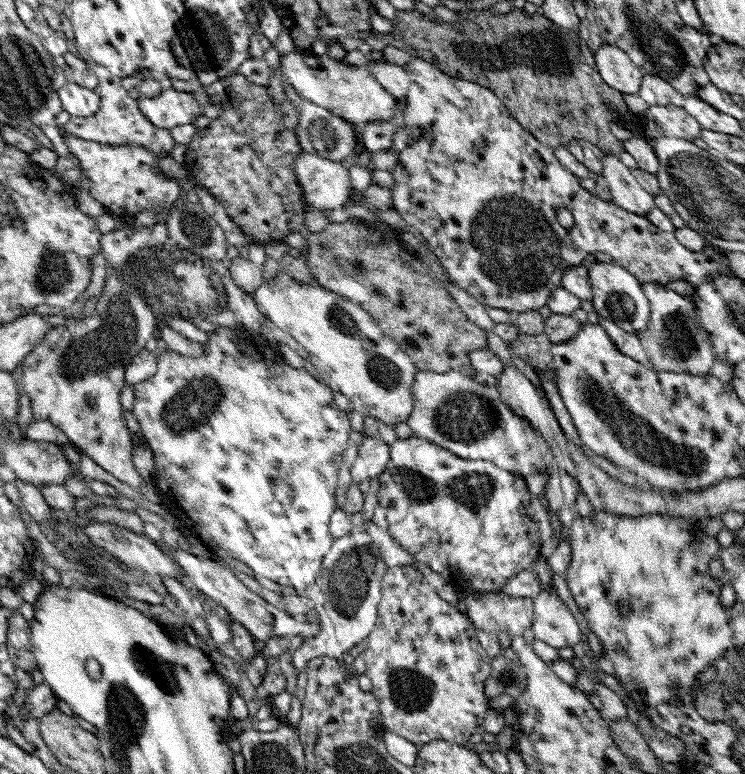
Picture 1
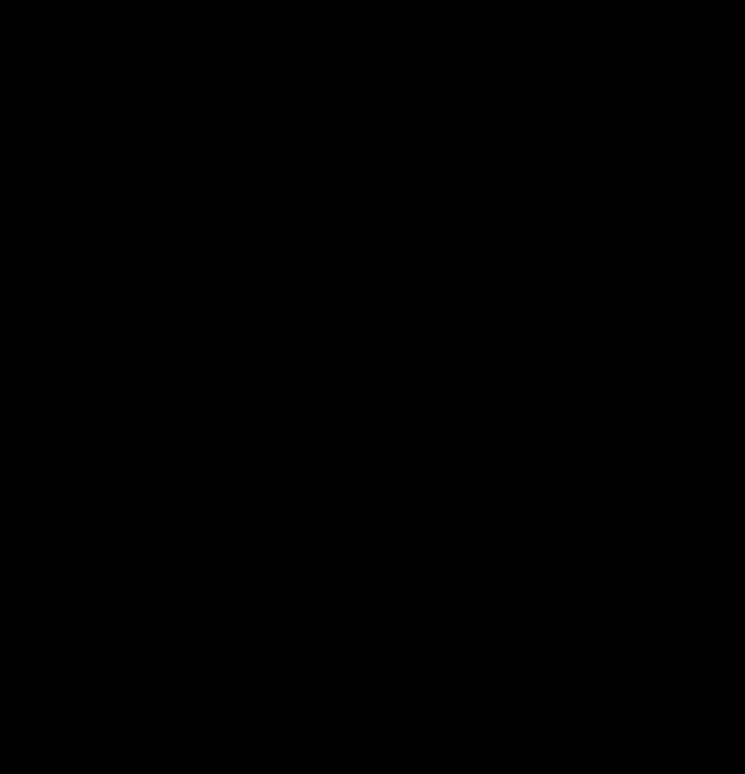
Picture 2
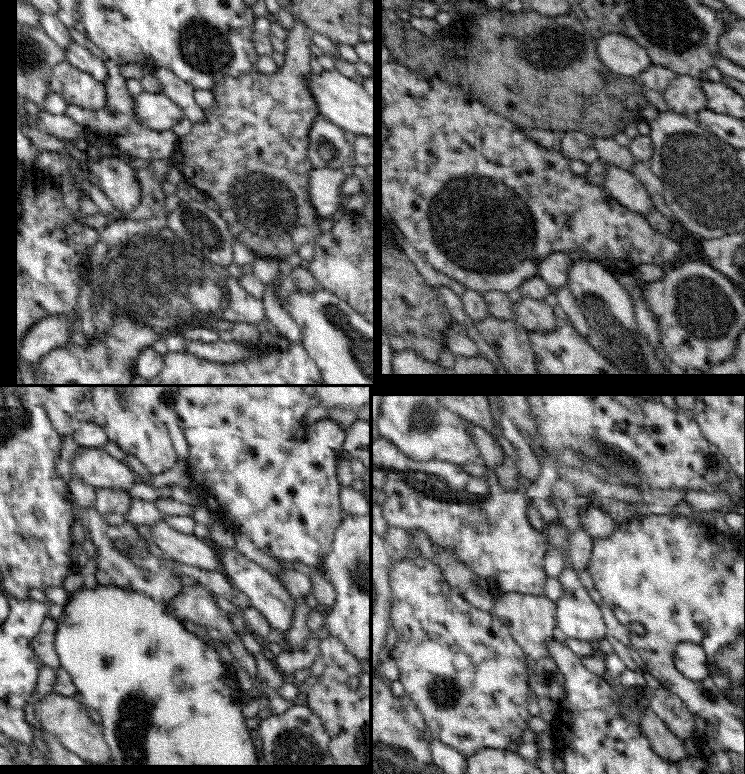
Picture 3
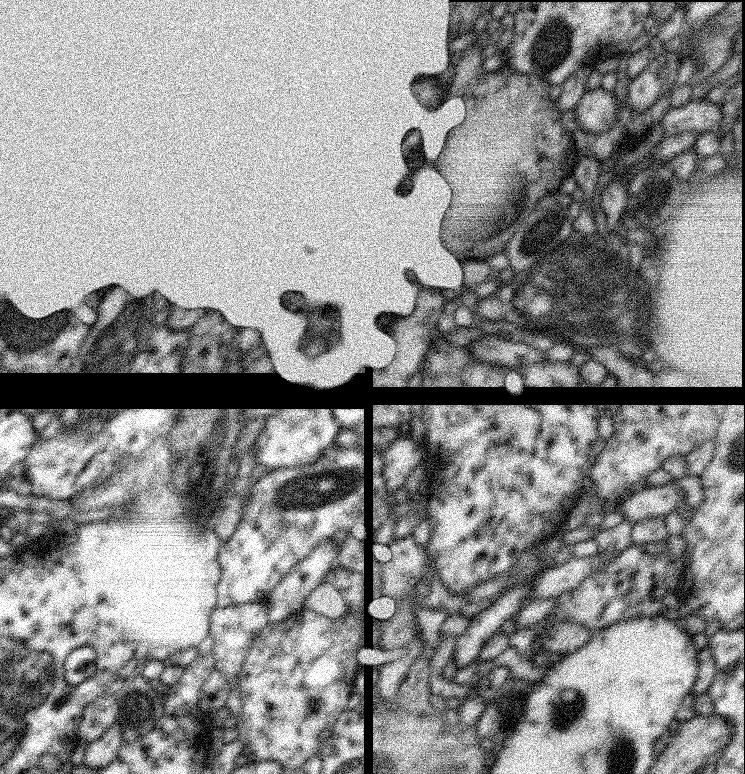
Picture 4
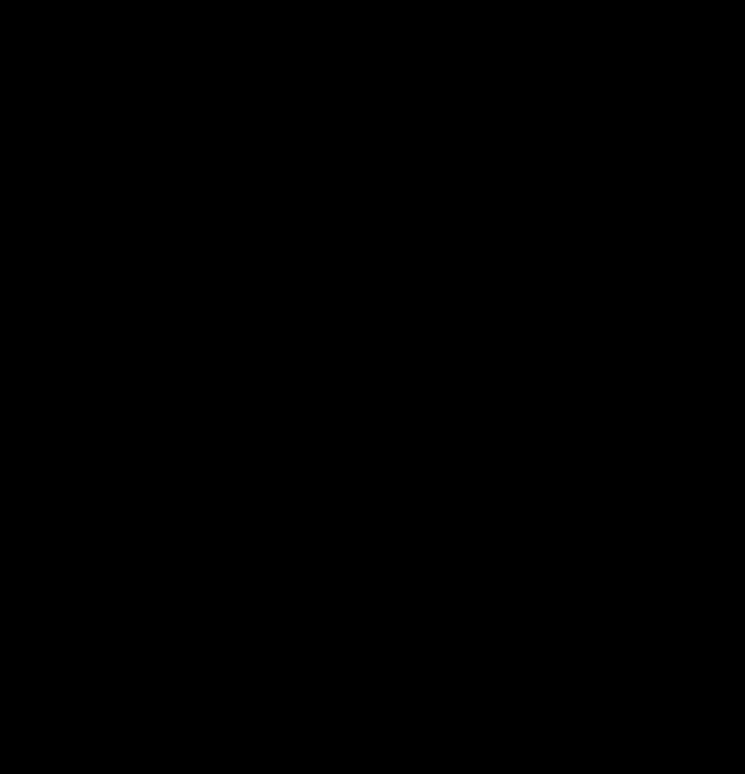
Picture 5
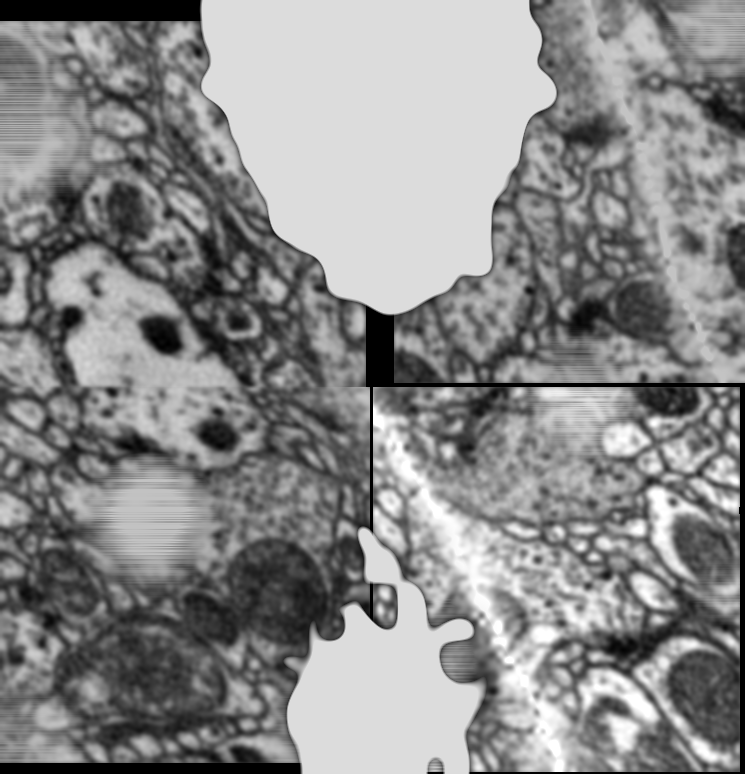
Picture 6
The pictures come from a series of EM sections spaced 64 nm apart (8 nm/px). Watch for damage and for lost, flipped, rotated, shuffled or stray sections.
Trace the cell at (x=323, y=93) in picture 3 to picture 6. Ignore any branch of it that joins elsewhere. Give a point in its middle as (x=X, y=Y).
(x=388, y=534)

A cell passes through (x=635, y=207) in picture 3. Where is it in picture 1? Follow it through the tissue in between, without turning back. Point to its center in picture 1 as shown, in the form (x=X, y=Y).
(x=626, y=192)

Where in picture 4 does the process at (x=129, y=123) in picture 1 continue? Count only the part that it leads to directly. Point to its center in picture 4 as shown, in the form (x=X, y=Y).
(x=626, y=122)

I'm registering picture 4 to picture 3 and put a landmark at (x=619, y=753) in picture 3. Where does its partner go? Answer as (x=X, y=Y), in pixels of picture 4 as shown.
(x=150, y=759)

